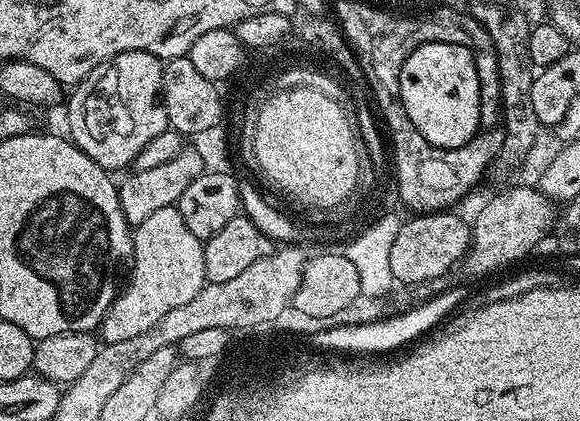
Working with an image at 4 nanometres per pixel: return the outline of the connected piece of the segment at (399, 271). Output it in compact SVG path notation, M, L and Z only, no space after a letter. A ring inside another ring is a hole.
M454 210L414 214L410 218L401 221L388 257L388 266L392 266L392 274L399 285L426 284L440 279L453 264L454 267L461 265L470 250L472 228L469 223L462 221Z

